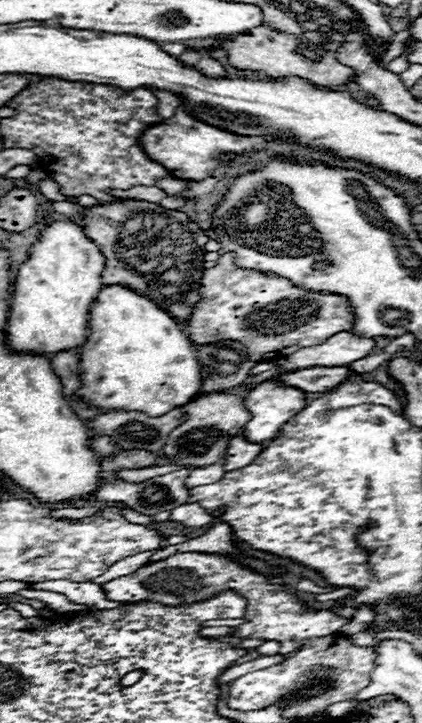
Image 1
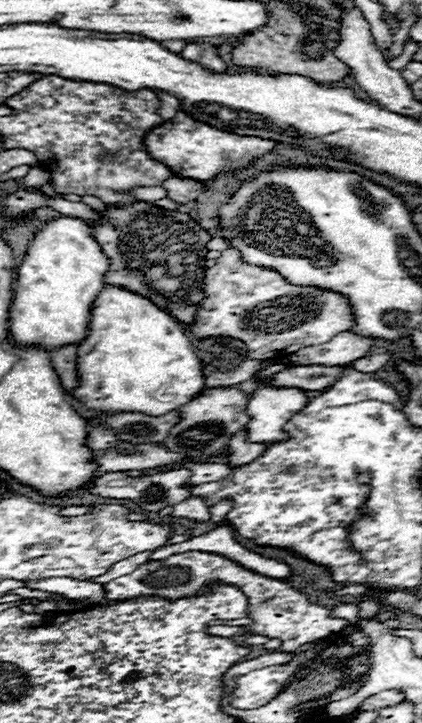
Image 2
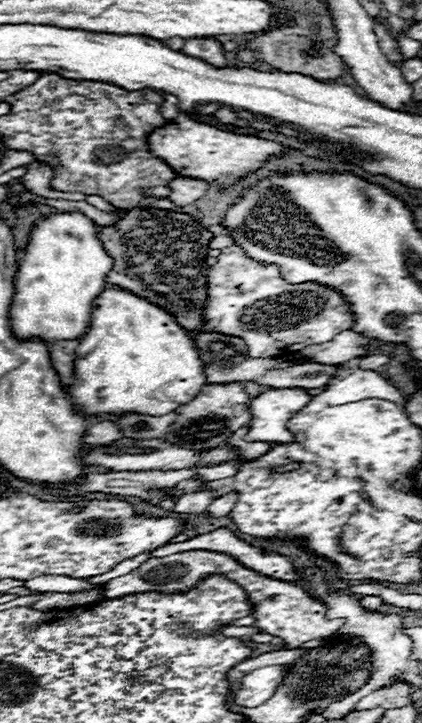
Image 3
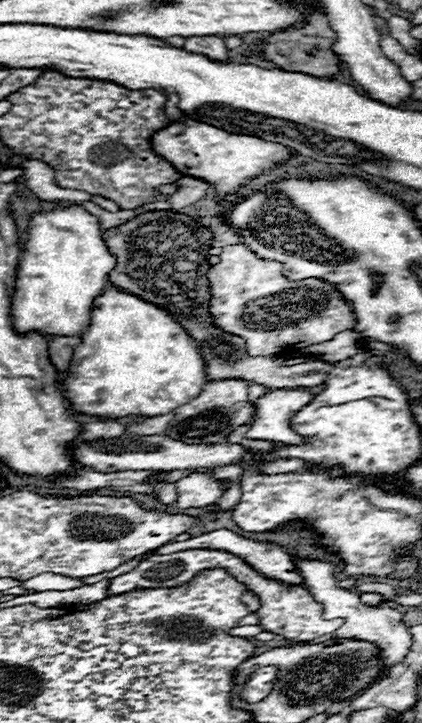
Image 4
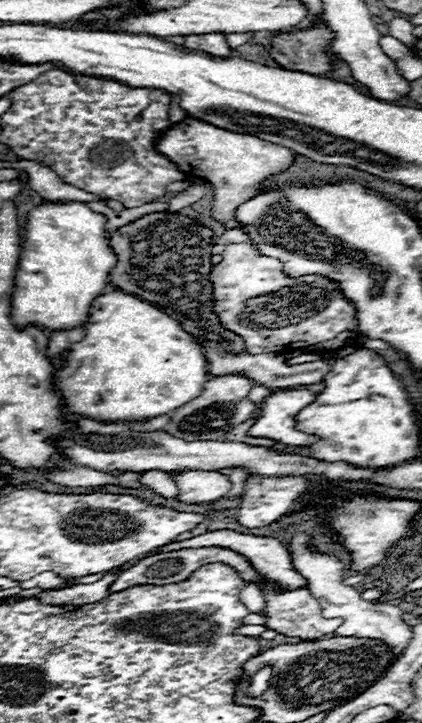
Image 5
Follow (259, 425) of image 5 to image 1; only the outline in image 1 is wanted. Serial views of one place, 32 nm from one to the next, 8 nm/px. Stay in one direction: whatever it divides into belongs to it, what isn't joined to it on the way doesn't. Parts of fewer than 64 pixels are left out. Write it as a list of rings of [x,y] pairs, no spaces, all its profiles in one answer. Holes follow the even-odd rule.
[[[274,374],[272,378],[256,384],[246,396],[244,396],[244,406],[250,410],[252,420],[248,422],[248,426],[244,426],[242,434],[248,442],[262,442],[262,440],[272,440],[278,436],[280,426],[286,424],[292,416],[296,416],[304,406],[304,392],[300,392],[300,388],[281,385],[280,376]]]

